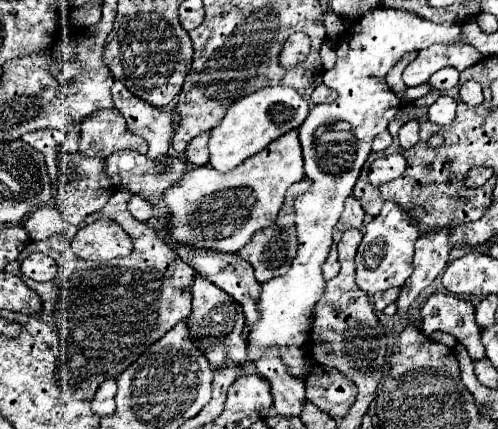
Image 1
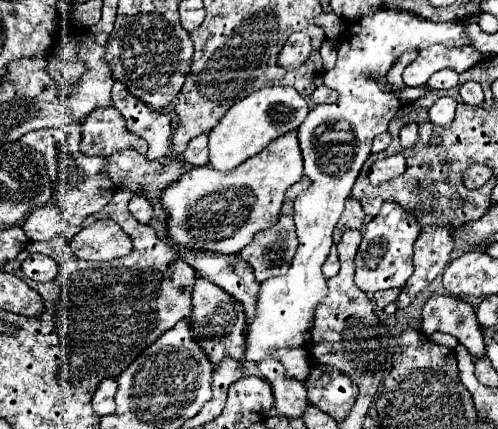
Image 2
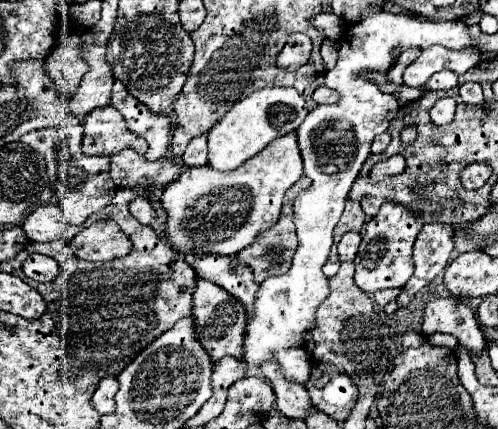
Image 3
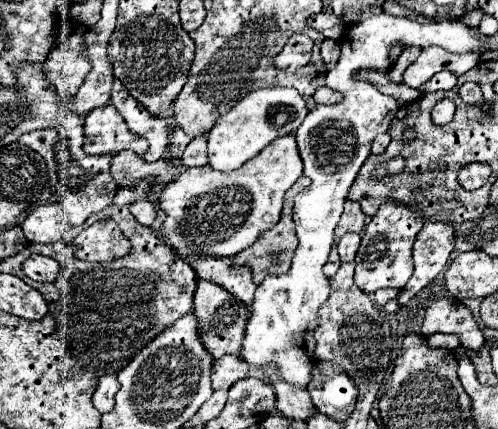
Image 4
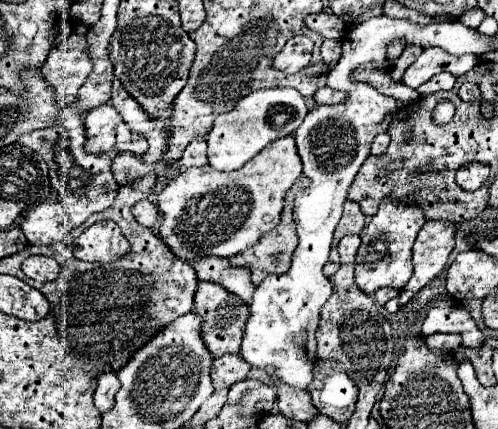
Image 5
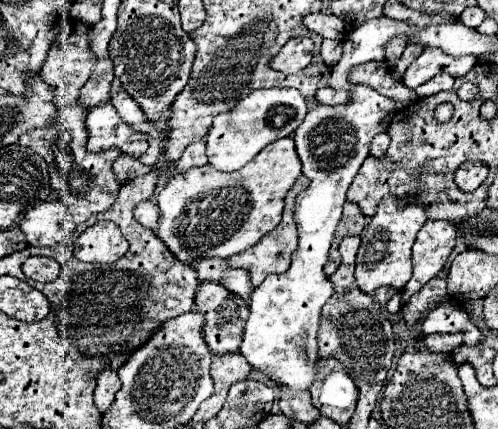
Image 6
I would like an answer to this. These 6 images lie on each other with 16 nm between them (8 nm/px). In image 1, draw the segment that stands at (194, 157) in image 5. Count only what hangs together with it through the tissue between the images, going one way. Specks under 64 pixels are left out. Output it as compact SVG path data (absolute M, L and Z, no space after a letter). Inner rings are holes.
M204 132L204 134L196 136L188 144L188 148L184 152L184 158L186 158L188 164L194 164L194 166L208 164L208 146L206 146L208 144L208 136L210 136L210 132Z

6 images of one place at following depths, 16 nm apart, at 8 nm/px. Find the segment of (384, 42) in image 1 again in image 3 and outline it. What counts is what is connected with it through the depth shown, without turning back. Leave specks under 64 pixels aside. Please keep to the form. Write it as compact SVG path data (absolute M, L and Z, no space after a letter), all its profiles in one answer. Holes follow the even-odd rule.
M378 12L354 24L344 36L338 64L326 72L326 86L342 94L340 102L332 106L316 106L296 130L304 174L312 180L306 192L300 192L294 200L294 224L300 244L294 252L290 270L284 276L274 276L260 284L254 300L254 316L248 320L244 336L246 362L260 366L272 360L282 368L286 380L300 386L306 386L310 380L316 310L328 296L328 278L322 274L322 266L330 254L334 226L342 216L344 202L364 160L370 156L374 136L386 132L390 120L398 112L398 100L390 94L382 94L374 82L360 78L362 72L386 74L394 64L392 48L404 52L408 48L428 48L438 44L458 52L468 48L478 50L476 40L460 20L418 22L416 18L390 12Z

